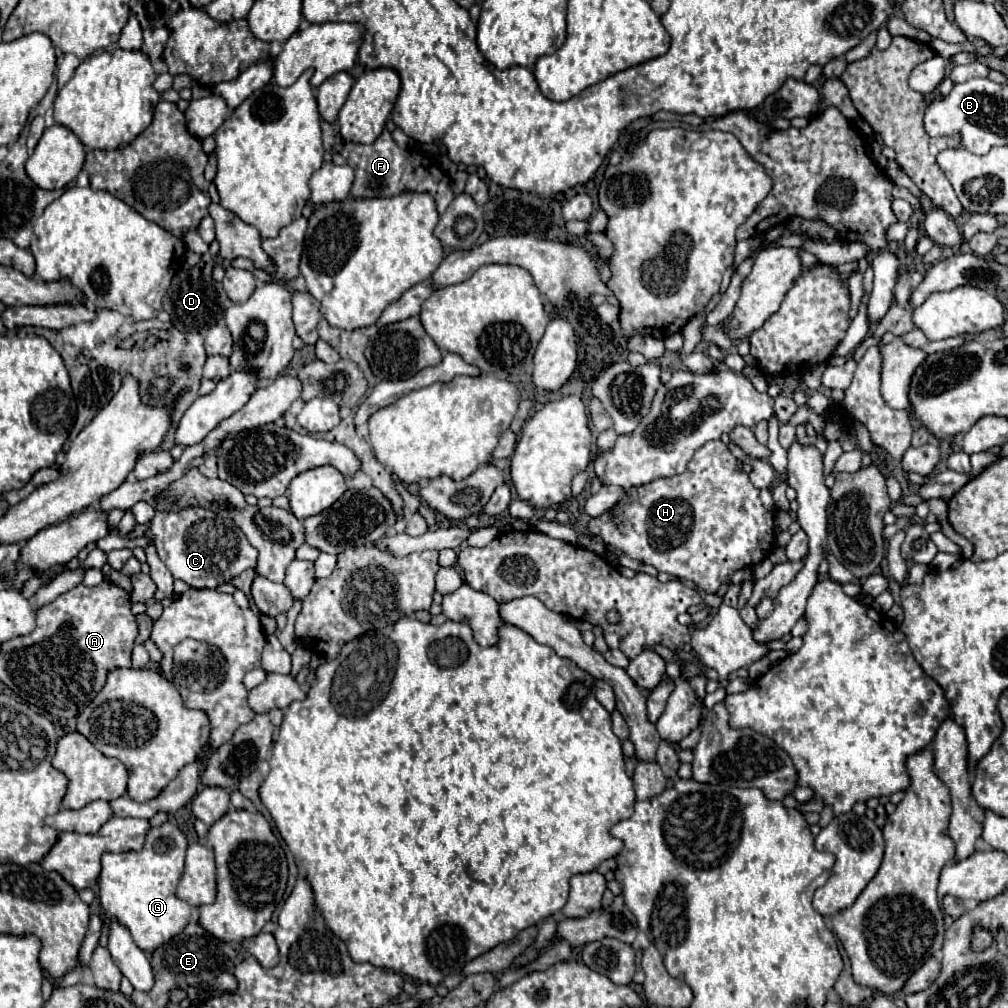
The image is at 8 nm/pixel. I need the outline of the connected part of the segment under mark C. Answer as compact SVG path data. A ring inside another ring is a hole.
M201 505L181 511L157 511L151 521L151 535L161 561L175 579L185 581L193 589L215 589L239 577L245 569L255 567L259 553L247 541L235 521Z

